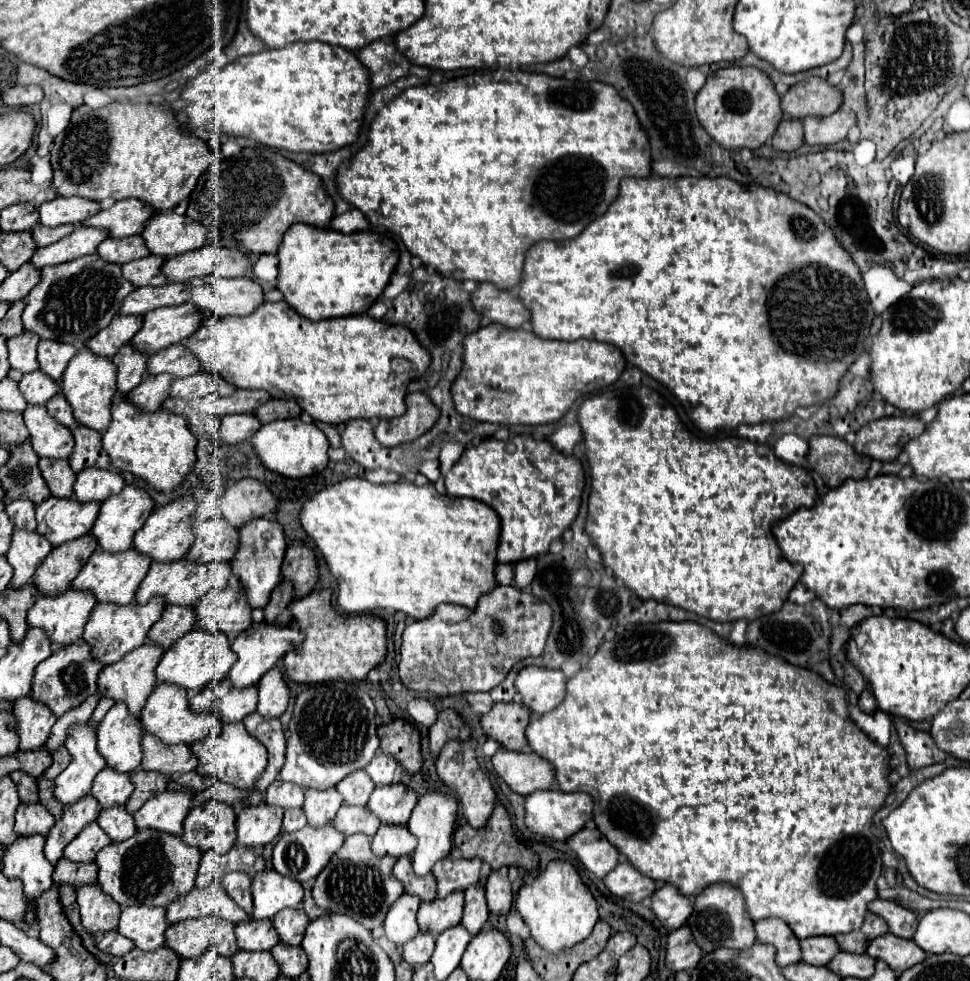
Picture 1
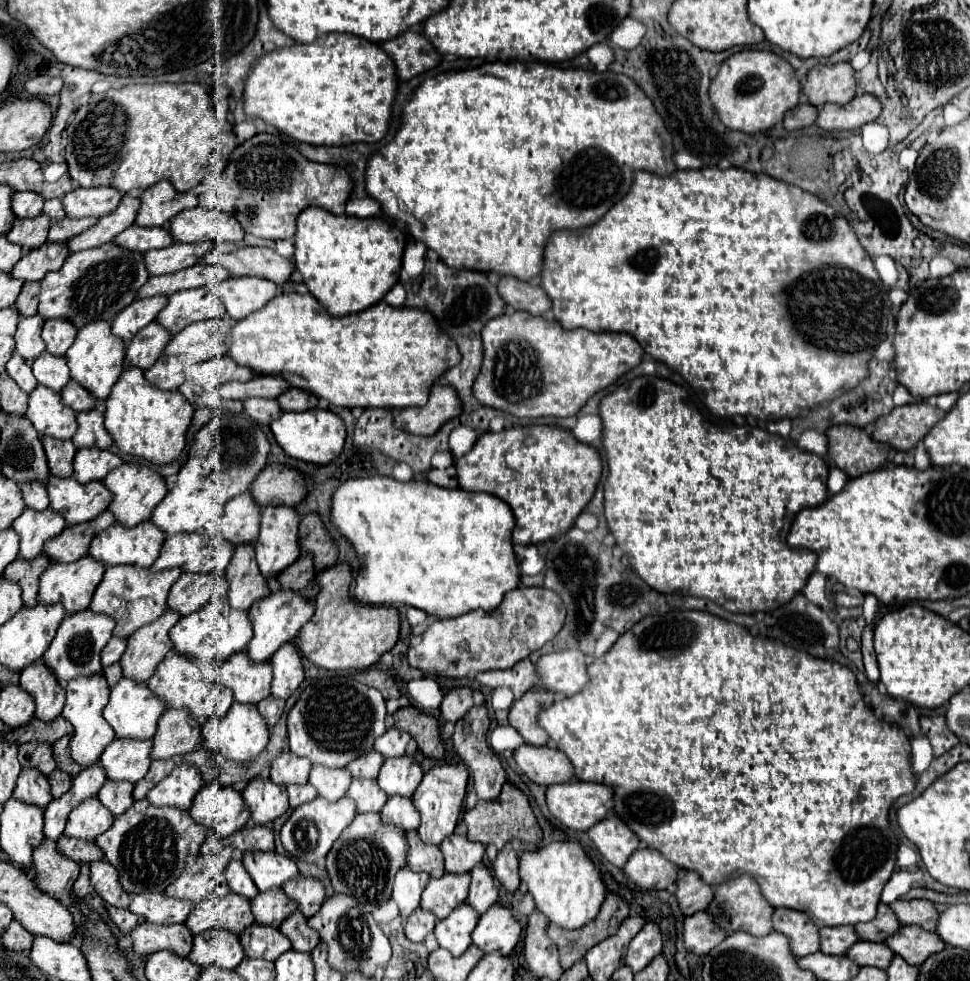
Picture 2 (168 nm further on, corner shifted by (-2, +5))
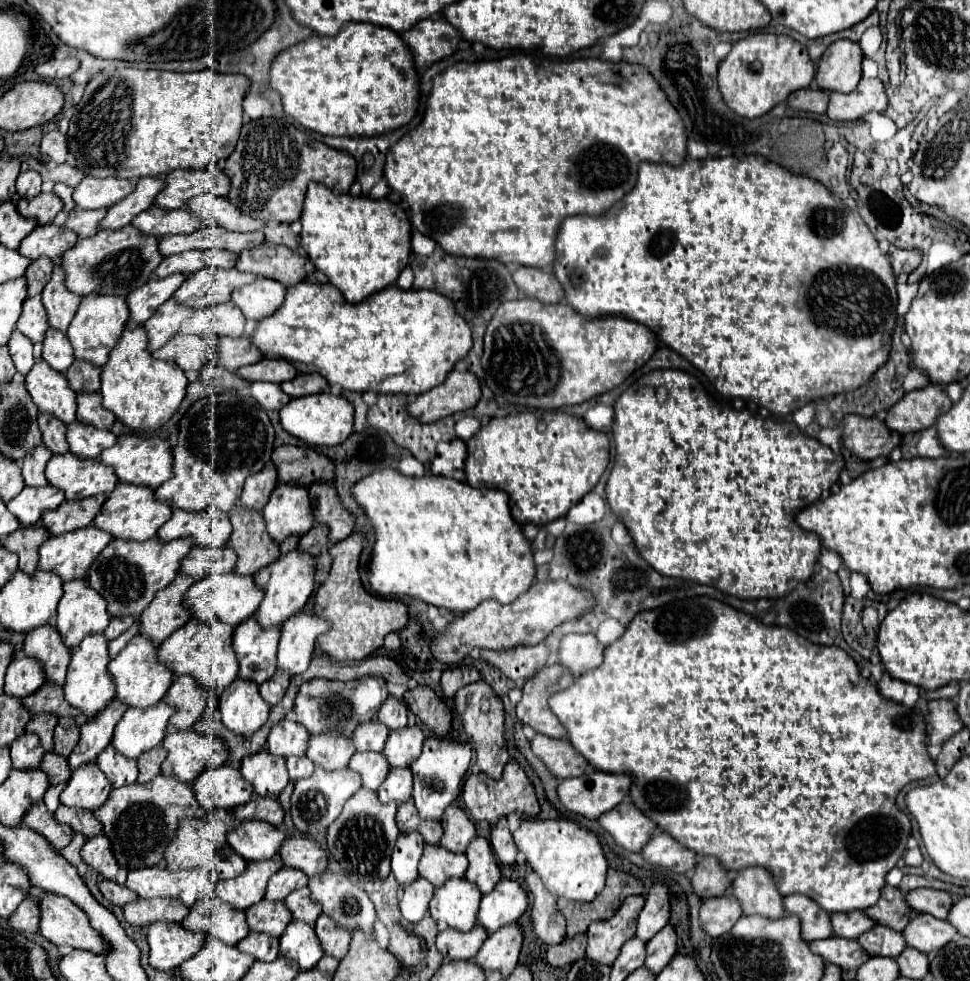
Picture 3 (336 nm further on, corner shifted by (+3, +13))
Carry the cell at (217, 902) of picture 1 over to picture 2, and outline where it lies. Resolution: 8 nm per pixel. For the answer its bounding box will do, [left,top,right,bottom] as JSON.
[165,847,231,903]

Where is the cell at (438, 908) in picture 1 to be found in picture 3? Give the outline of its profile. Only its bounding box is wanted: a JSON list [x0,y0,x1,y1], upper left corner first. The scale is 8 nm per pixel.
[418,845,466,887]

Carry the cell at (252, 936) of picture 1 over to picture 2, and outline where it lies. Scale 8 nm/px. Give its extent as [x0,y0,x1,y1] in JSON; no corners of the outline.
[251,891,295,929]

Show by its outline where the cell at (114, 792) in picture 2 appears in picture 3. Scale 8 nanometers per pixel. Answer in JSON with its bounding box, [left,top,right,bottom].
[96,743,138,787]

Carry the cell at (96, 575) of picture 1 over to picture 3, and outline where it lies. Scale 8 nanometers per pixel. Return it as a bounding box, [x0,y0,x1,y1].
[94,483,172,541]

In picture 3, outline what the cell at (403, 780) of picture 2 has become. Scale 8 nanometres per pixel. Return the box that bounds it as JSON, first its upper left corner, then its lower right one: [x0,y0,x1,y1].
[384,725,424,767]

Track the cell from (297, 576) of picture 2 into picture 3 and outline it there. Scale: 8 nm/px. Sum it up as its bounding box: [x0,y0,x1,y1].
[298,525,328,553]

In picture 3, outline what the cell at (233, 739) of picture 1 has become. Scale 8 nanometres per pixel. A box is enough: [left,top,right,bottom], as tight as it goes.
[220,677,270,735]

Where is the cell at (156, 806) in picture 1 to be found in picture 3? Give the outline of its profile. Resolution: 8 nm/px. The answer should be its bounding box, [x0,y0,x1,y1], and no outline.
[162,729,216,783]

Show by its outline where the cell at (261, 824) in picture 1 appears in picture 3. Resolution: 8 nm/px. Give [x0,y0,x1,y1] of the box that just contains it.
[242,751,288,797]

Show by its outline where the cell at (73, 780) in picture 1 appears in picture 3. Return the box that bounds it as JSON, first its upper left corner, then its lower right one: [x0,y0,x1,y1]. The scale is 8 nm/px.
[64,633,116,717]

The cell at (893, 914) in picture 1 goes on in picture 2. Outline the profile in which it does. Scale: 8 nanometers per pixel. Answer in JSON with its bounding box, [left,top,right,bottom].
[889,899,939,933]

